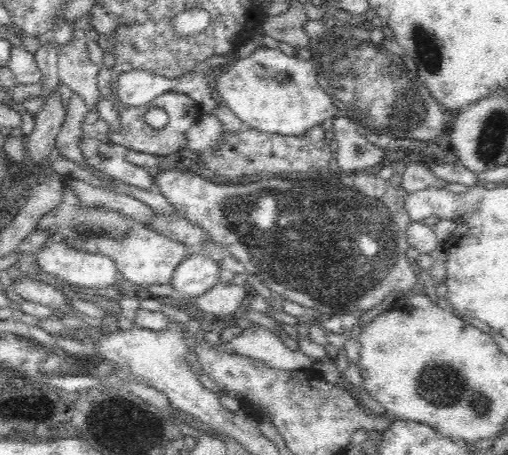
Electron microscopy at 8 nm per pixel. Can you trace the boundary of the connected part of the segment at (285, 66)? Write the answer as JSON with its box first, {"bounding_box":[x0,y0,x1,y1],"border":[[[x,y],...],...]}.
{"bounding_box":[216,47,339,137],"border":[[[260,47],[248,57],[236,59],[216,82],[222,103],[246,128],[304,137],[312,127],[339,114],[329,94],[320,88],[312,62],[286,55],[278,47]]]}

